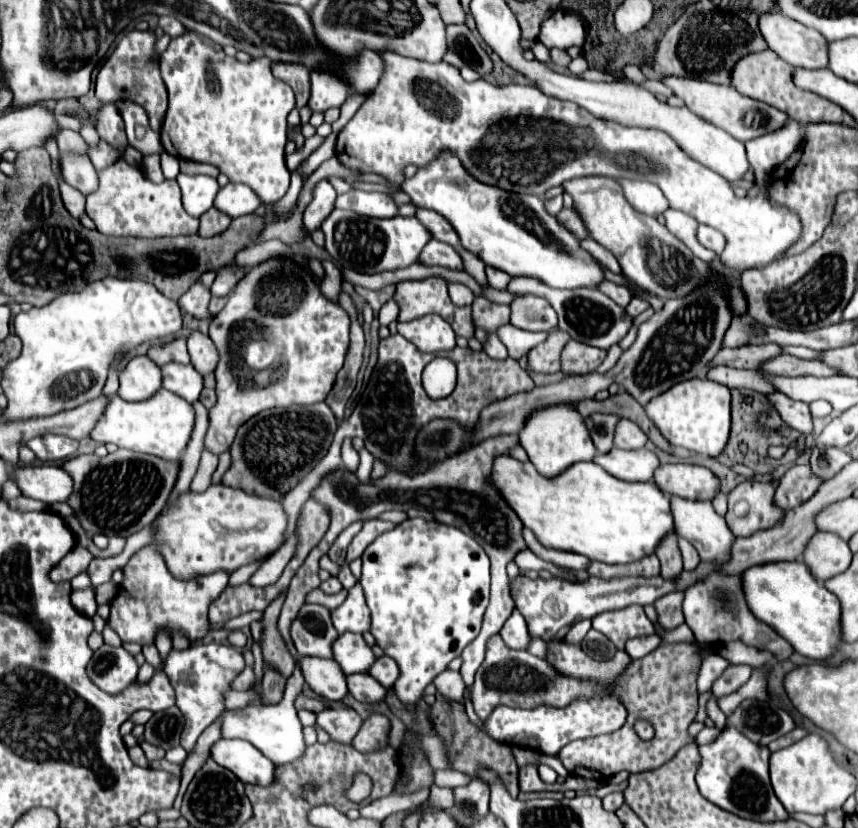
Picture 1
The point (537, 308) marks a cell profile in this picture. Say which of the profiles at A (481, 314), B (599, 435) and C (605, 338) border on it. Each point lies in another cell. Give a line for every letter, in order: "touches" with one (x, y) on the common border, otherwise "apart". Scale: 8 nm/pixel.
A: touches (509, 313)
B: apart
C: touches (547, 300)

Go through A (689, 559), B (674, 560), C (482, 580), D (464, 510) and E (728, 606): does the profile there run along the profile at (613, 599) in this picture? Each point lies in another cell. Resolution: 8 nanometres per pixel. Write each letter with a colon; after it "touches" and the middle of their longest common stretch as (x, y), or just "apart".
A: touches (693, 569)
B: touches (671, 578)
C: apart
D: touches (510, 594)
E: touches (698, 580)

